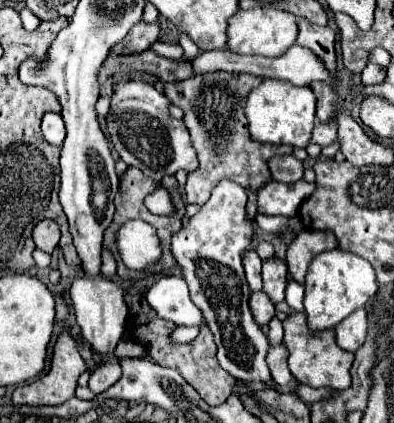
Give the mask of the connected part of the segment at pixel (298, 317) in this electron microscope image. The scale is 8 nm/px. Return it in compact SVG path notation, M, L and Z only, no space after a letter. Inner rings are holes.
M292 313L288 319L284 319L284 343L290 351L288 367L292 375L310 387L328 387L328 389L348 389L352 385L350 379L350 367L354 363L354 353L348 353L336 345L336 335L332 329L312 333L308 331L304 313Z

